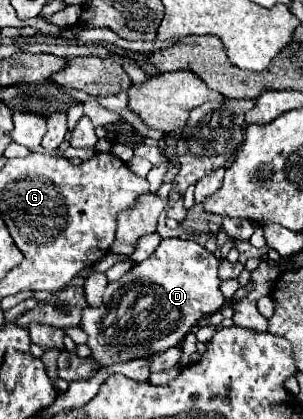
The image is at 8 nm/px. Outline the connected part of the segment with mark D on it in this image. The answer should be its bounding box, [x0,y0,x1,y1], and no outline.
[81,240,225,366]

